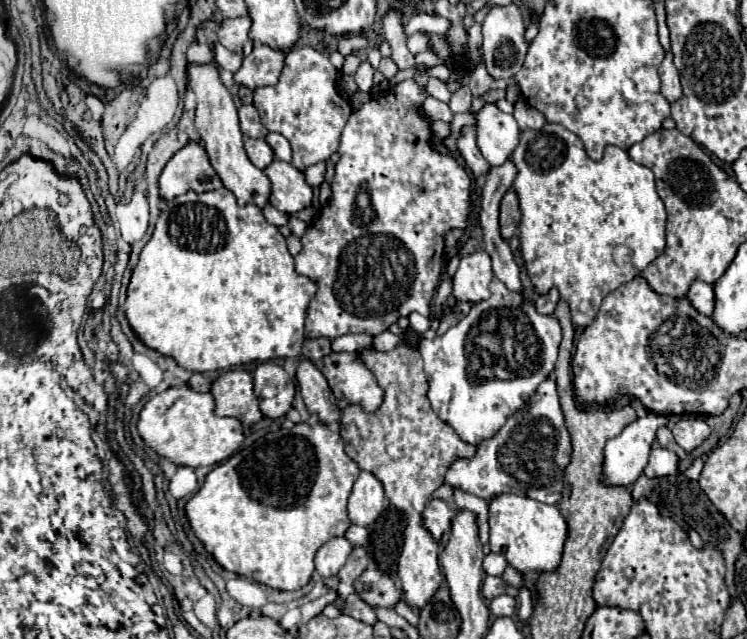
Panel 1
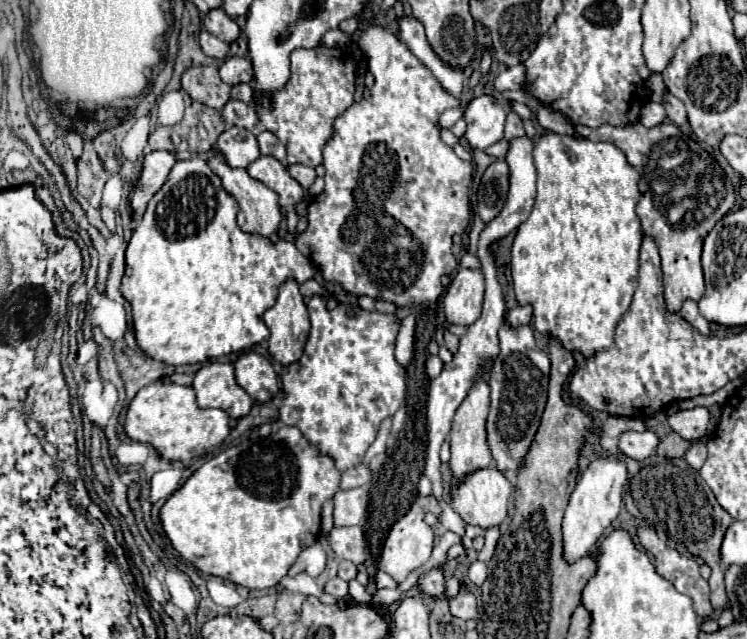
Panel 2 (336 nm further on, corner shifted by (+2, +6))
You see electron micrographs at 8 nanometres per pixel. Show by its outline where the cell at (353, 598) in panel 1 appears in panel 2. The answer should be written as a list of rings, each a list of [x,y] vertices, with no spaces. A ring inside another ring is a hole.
[[[333,577],[331,581],[327,581],[327,585],[323,587],[323,591],[329,593],[329,595],[333,595],[333,597],[337,597],[337,599],[341,599],[341,597],[347,595],[347,581],[343,581],[341,577]]]

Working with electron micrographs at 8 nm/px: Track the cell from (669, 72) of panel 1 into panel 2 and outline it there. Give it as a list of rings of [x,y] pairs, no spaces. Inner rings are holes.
[[[667,95],[667,101],[665,101],[665,111],[667,111],[667,117],[675,123],[675,125],[687,125],[687,111],[685,111],[685,105],[673,97],[673,95]]]

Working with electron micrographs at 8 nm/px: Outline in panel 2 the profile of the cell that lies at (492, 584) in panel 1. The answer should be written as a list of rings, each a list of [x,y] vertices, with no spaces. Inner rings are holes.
[[[461,593],[457,595],[451,603],[451,615],[457,617],[457,619],[463,619],[463,621],[469,621],[469,619],[477,619],[477,599],[473,593]]]

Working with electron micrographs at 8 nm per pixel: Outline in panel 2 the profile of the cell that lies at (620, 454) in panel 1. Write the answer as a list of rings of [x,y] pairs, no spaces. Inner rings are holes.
[[[601,457],[593,461],[581,475],[563,517],[563,557],[567,563],[575,563],[581,557],[595,551],[601,533],[619,515],[623,499],[623,483],[627,479],[627,467],[617,457]]]

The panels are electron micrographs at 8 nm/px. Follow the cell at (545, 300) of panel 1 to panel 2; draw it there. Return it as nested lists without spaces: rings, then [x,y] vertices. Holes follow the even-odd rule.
[[[523,305],[523,307],[509,309],[505,313],[505,323],[509,327],[521,327],[521,325],[529,325],[531,323],[531,317],[533,317],[533,307]]]

